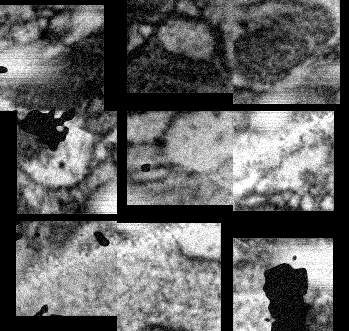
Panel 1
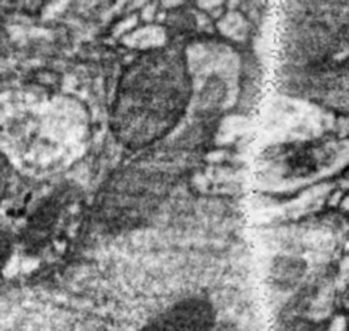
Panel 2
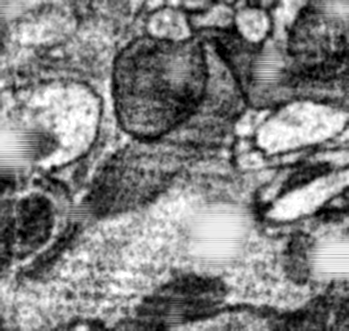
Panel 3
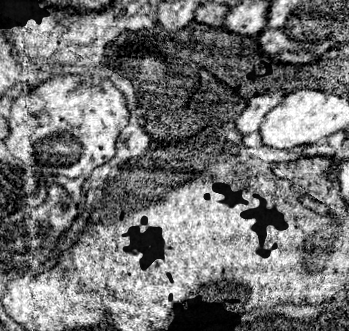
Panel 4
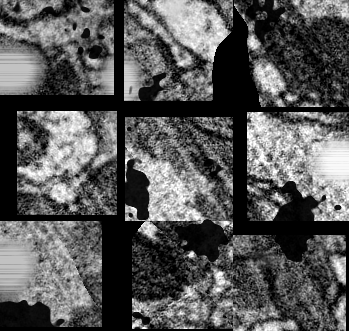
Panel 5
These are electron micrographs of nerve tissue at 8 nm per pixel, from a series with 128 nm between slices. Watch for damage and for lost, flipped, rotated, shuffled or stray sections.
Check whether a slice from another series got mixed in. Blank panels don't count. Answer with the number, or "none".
none

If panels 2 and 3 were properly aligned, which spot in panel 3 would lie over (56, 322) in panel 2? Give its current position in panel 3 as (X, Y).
(50, 314)

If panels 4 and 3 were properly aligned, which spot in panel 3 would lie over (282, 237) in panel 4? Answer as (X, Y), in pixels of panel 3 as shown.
(269, 229)

